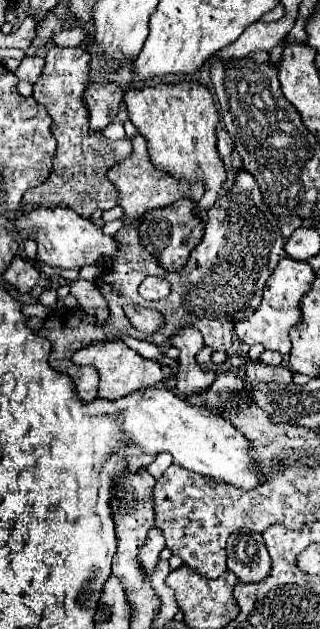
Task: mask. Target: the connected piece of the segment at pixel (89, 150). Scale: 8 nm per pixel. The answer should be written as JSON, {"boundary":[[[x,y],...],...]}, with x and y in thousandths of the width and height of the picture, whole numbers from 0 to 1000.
{"boundary":[[[159,75],[141,87],[141,107],[128,126],[103,135],[103,154],[141,167],[159,183],[159,208],[178,221],[178,240],[166,250],[166,272],[153,285],[72,310],[72,320],[97,329],[216,329],[253,345],[278,345],[297,332],[334,335],[366,326],[353,316],[353,294],[334,288],[334,272],[397,253],[403,246],[372,246],[384,227],[341,224],[316,211],[278,202],[278,180],[259,164],[259,145],[278,129],[278,87],[247,78]]]}

